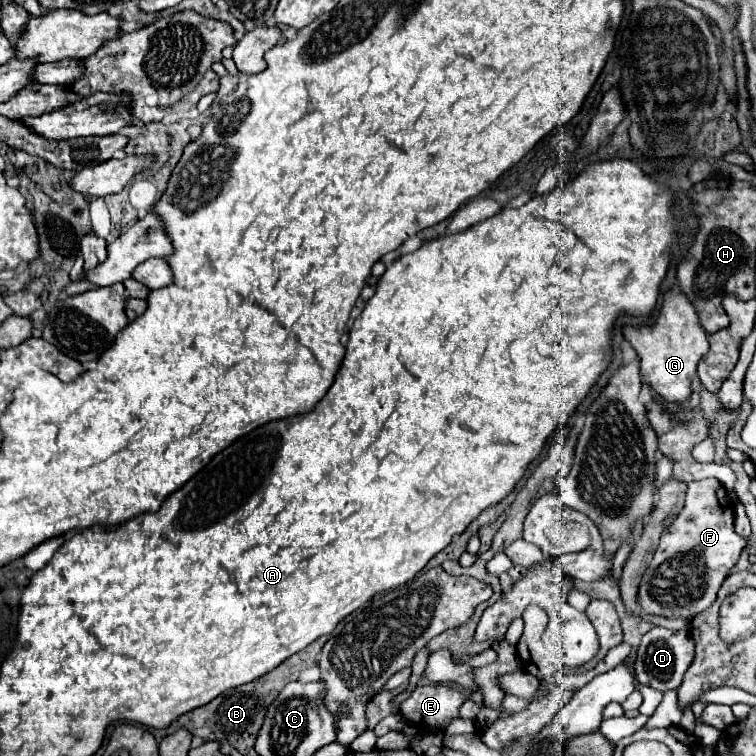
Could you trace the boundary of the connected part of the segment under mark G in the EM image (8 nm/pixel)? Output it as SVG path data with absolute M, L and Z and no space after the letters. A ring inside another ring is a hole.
M667 292L665 304L651 326L631 326L623 328L625 340L635 348L641 358L641 372L647 384L667 402L685 404L691 398L691 382L697 372L699 360L707 354L709 342L707 332L701 328L697 312L685 294Z

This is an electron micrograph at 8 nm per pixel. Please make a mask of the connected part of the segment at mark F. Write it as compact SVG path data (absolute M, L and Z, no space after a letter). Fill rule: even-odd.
M717 478L691 482L687 488L685 508L663 532L661 544L641 578L641 612L663 618L695 618L715 602L719 586L737 564L749 542L749 538L739 536L733 528L733 500L723 484Z

